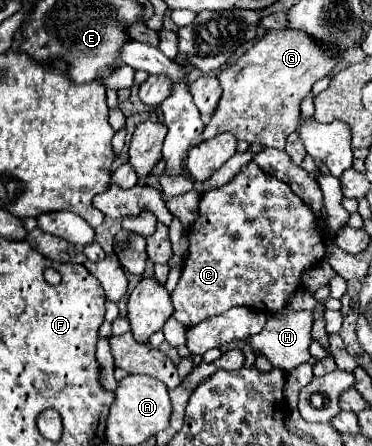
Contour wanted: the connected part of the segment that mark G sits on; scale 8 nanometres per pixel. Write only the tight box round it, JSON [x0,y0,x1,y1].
[202,28,342,150]

